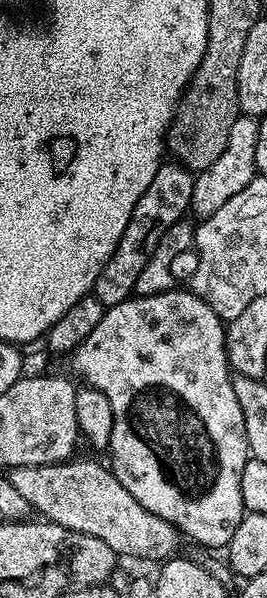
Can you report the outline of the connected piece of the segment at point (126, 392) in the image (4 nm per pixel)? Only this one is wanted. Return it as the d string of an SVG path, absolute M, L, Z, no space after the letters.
M172 287L164 293L154 293L148 297L132 295L127 300L110 306L104 312L101 323L89 331L89 339L77 346L73 354L75 369L84 377L86 384L99 389L113 406L113 439L109 450L109 468L111 473L145 507L145 511L153 511L153 515L161 515L170 525L175 526L180 534L192 537L211 551L222 550L233 539L233 531L237 531L237 523L241 523L244 515L241 503L241 471L249 459L247 436L245 435L245 419L241 415L241 403L237 403L237 391L233 391L233 370L227 363L227 330L225 322L195 293L186 288Z

